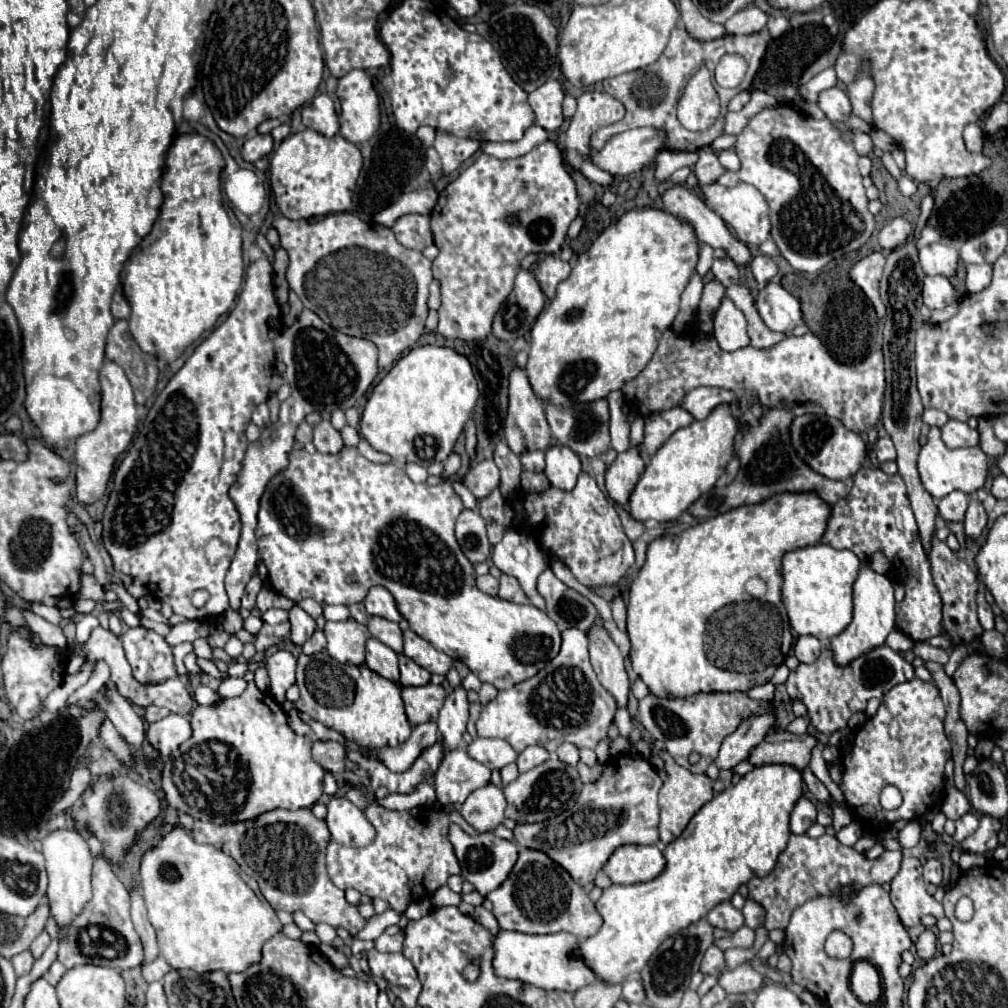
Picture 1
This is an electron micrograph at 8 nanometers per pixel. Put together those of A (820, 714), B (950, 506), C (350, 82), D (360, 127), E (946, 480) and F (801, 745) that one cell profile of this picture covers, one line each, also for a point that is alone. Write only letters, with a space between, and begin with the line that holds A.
A
B
C D
E
F

